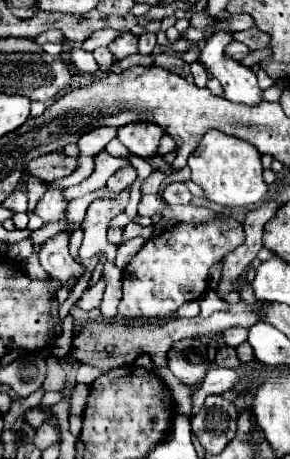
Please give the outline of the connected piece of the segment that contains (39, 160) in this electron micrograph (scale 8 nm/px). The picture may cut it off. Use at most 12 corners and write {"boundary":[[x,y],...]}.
{"boundary":[[61,153],[35,157],[27,175],[45,183],[75,171],[75,159]]}

